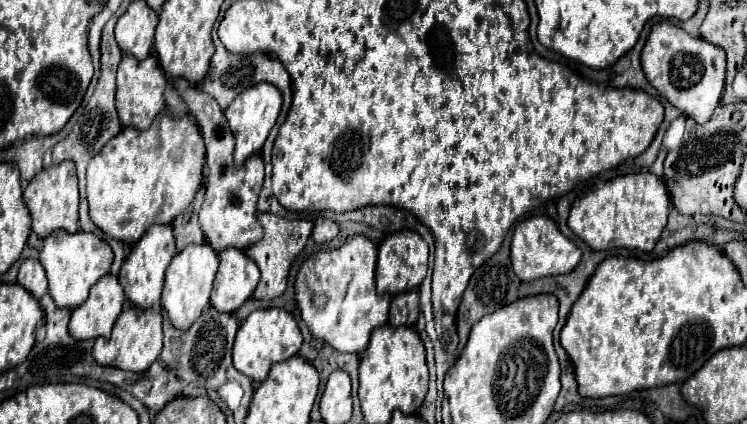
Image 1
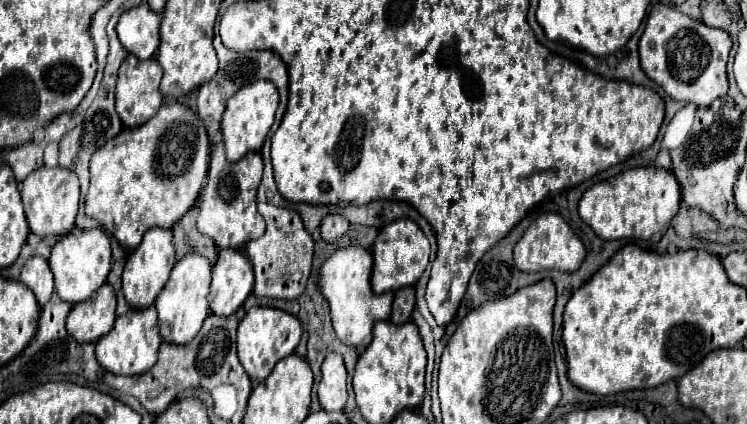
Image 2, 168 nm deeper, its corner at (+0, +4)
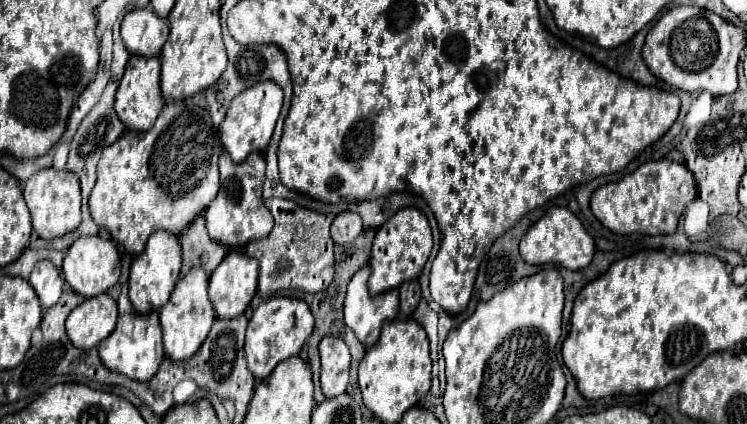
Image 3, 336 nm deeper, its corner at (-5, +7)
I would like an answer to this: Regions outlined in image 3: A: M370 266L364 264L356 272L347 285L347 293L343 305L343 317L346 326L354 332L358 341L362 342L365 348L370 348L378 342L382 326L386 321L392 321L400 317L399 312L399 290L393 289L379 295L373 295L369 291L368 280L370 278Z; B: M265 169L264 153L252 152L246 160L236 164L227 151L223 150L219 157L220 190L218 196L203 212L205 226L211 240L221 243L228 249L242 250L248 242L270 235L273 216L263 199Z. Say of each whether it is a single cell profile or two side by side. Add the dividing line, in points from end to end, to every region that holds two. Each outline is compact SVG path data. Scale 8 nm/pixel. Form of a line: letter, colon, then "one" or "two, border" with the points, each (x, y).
A: one
B: one

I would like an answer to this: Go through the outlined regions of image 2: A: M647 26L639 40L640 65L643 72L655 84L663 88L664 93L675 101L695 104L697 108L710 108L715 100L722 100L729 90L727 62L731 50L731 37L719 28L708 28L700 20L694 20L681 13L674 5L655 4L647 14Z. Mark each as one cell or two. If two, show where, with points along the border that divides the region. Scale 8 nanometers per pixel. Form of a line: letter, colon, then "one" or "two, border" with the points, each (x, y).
A: one

